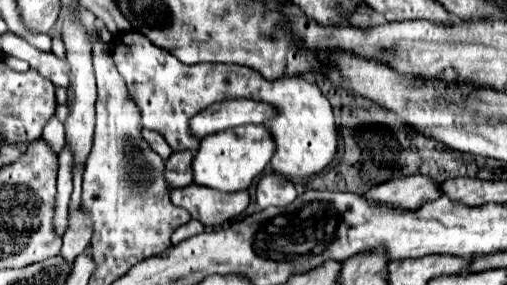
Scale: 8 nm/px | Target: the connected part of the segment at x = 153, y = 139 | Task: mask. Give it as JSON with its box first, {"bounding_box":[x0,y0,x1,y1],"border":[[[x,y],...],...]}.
{"bounding_box":[142,129,173,161],"border":[[[147,129],[142,130],[142,135],[143,139],[149,143],[150,147],[153,147],[153,151],[157,151],[165,161],[169,159],[169,155],[171,155],[173,151],[171,151],[171,147],[165,143],[163,135],[159,135],[158,132]]]}

